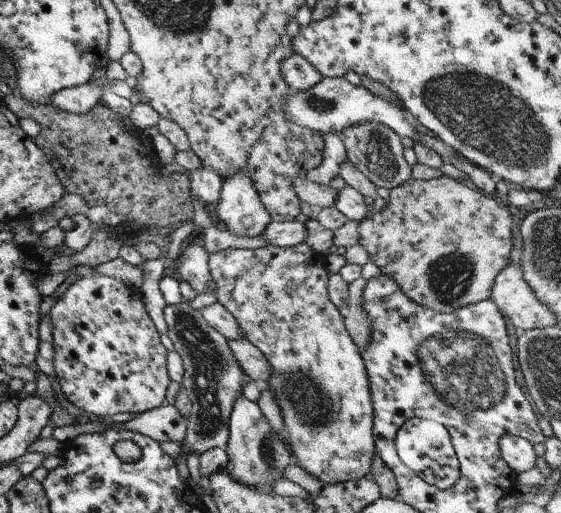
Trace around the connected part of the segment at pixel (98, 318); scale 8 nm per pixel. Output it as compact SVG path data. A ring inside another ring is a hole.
M94 273L69 284L46 315L52 325L52 365L60 391L70 406L101 420L110 420L114 414L138 415L161 406L170 382L165 366L167 351L160 344L160 335L146 313L138 289L122 280Z

